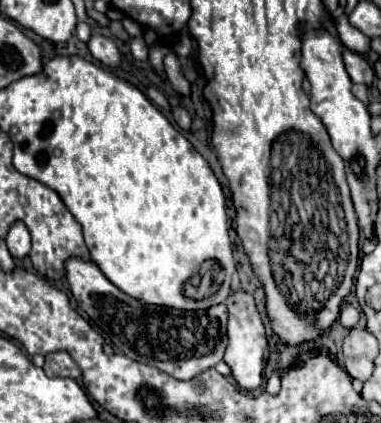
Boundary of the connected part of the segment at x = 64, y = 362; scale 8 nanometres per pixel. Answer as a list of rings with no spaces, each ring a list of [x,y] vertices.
[[[55,351],[55,353],[45,355],[43,371],[49,377],[71,377],[71,379],[81,377],[79,365],[71,359],[71,355],[67,351]]]

